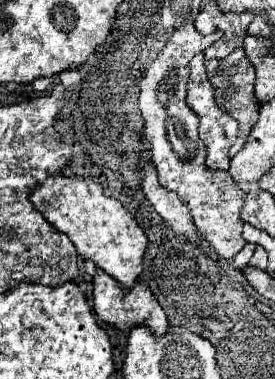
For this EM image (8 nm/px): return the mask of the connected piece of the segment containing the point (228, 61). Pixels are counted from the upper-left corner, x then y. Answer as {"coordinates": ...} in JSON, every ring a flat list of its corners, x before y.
{"coordinates":[[235,50,231,56,227,56,225,60,209,60,205,62,207,68,207,78,211,82,211,86,215,88,215,100,219,106,223,106,225,112,229,112,237,122,239,122,239,138,237,142,231,146,231,158,243,148,251,128,255,126,257,118,259,118,259,100,253,94,253,84,255,84,255,70,251,68,245,50]]}

